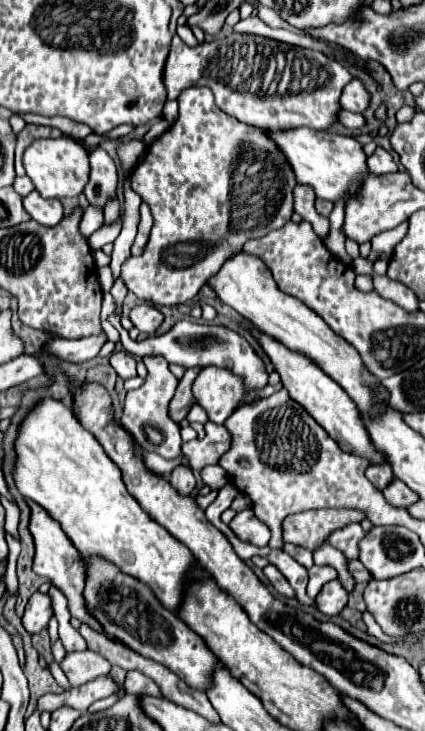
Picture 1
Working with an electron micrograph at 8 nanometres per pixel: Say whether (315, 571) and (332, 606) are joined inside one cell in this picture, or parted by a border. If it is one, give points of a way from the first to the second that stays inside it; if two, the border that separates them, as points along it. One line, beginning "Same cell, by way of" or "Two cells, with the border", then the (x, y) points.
Two cells, with the border (315, 599), (316, 596), (320, 593), (322, 586), (326, 582), (330, 582), (330, 580), (339, 579)

